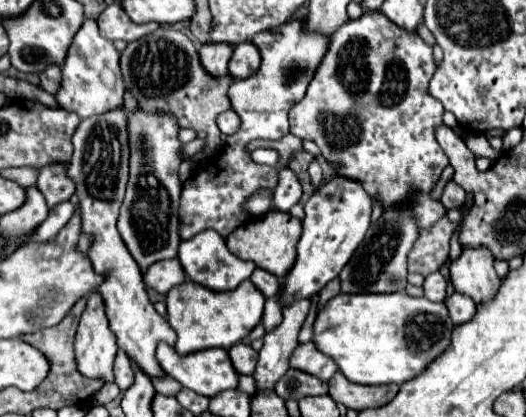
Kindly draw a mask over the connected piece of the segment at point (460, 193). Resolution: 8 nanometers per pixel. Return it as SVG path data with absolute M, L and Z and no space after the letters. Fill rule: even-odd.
M450 180L442 193L441 203L447 209L462 209L466 199L466 192L453 180Z

